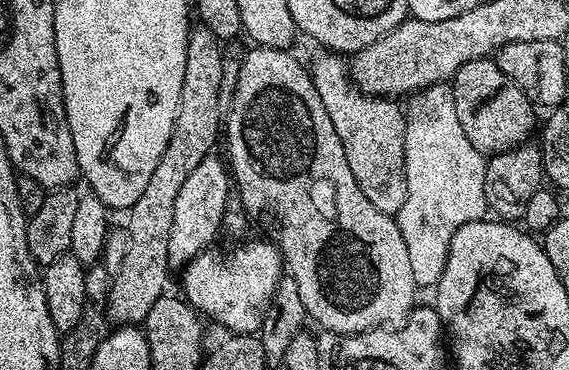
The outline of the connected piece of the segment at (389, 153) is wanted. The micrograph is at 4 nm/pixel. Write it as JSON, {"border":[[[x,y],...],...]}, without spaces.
{"border":[[[318,53],[308,63],[310,79],[316,85],[316,93],[320,93],[320,101],[324,101],[324,109],[328,109],[328,117],[332,117],[332,129],[336,129],[336,137],[344,145],[344,157],[348,157],[348,169],[352,169],[352,177],[356,177],[356,185],[384,213],[397,216],[404,205],[404,197],[408,197],[408,181],[406,180],[406,154],[404,153],[404,133],[406,132],[406,112],[397,107],[395,100],[381,95],[368,95],[353,83],[347,60],[338,53]]]}

